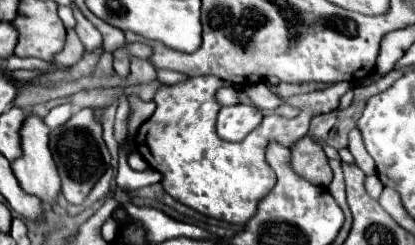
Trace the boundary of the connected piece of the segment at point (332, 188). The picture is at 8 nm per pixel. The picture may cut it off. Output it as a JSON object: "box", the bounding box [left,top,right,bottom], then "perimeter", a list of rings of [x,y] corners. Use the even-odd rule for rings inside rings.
{"box":[329,160,353,228],"perimeter":[[[329,160],[331,162],[331,168],[333,168],[333,182],[329,184],[329,192],[331,192],[331,196],[335,198],[335,202],[341,206],[341,210],[345,212],[345,224],[343,224],[343,228],[347,228],[347,226],[351,226],[351,222],[353,222],[353,218],[351,218],[351,210],[349,210],[349,206],[347,206],[347,202],[345,202],[345,184],[343,184],[343,168],[341,168],[341,162],[337,162],[337,160]]]}

